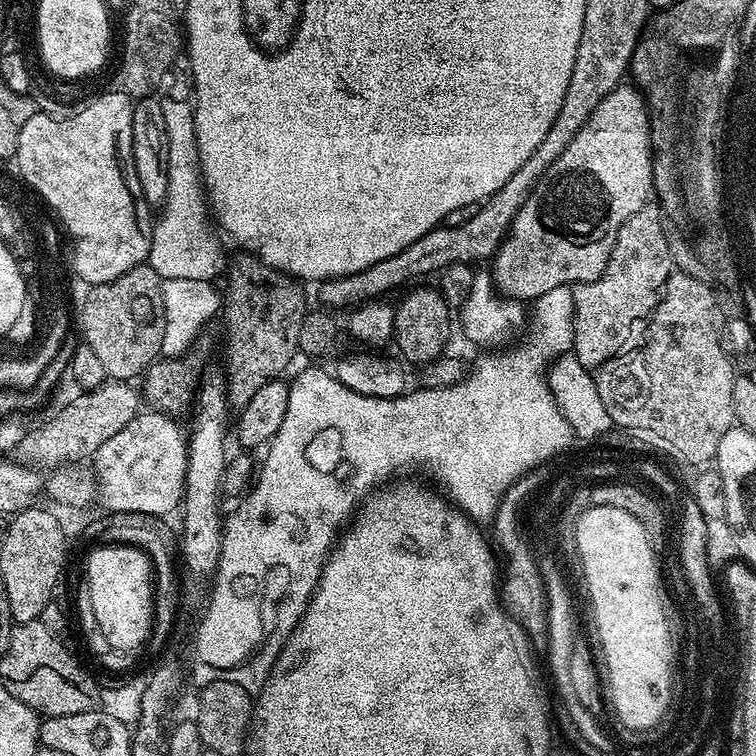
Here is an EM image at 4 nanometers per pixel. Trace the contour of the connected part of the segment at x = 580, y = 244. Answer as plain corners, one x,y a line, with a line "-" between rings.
622,82
602,98
594,114
590,114
578,134
574,134
570,146
558,154
553,164
532,185
491,261
492,279
505,297
519,302
535,302
549,290
590,283
603,274
607,259
614,250
617,225
629,212
639,208
648,192
647,182
652,171
651,137
645,131
640,132
640,122
644,124
647,121
648,106
640,89
631,83

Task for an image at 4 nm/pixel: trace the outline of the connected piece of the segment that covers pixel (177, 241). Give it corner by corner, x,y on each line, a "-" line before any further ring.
176,98
165,99
162,103
162,119
166,121
168,143
166,161
168,185
166,198
152,226
150,254
146,261
158,273
161,281
172,278
194,278
212,282
216,280
215,276
220,271
221,275
226,268
224,252
220,249
215,234
212,233
210,210
206,205
206,190
202,185
200,159
196,153
198,144
193,111
193,105
181,103

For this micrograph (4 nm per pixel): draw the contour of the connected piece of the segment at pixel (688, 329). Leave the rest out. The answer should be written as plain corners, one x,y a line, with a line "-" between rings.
674,274
666,282
655,309
644,325
642,342
607,359
594,370
602,403
617,429
638,430
650,434
656,447
665,456
673,456
684,464
704,464
715,461
718,442
736,424
734,414
734,382
728,359
720,352
716,341
712,299
705,288
692,284
684,275

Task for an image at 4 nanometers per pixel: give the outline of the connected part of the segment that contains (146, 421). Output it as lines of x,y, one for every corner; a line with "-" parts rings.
140,412
120,432
98,448
92,457
93,471
97,477
98,500
103,509
126,516
154,514
162,516
181,507
184,499
184,479
188,465
188,442
185,433
170,417
160,412

